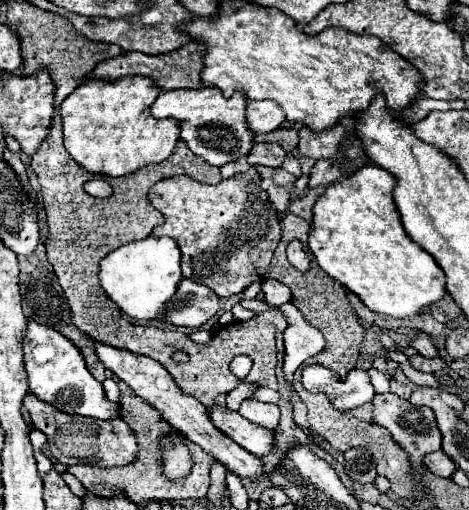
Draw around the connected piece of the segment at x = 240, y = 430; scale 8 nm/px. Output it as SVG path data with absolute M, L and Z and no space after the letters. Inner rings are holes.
M213 404L209 410L209 418L223 434L227 434L233 442L237 442L241 448L255 456L263 456L271 450L273 442L273 430L261 428L245 420L239 412L229 410L227 406Z

